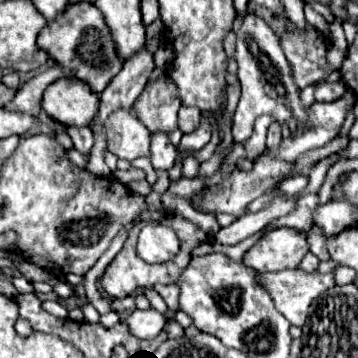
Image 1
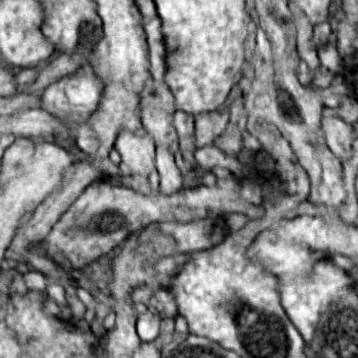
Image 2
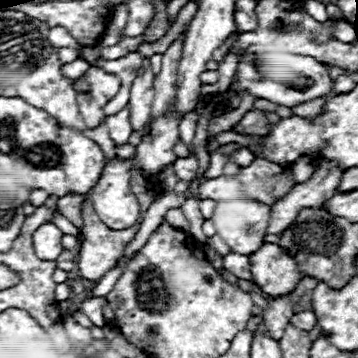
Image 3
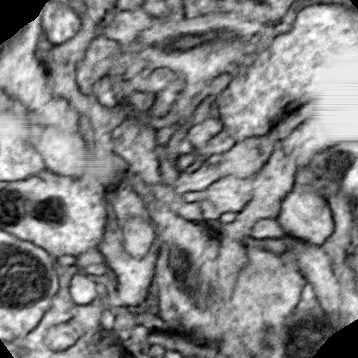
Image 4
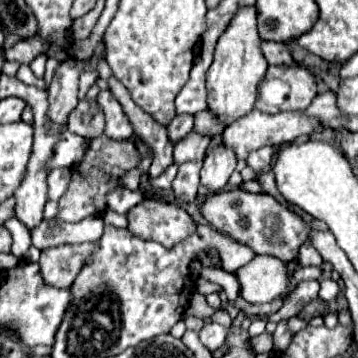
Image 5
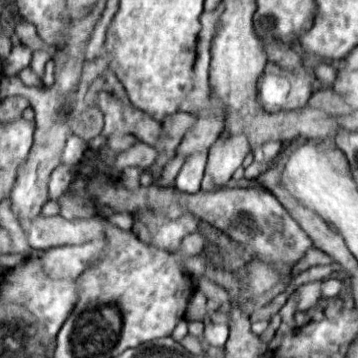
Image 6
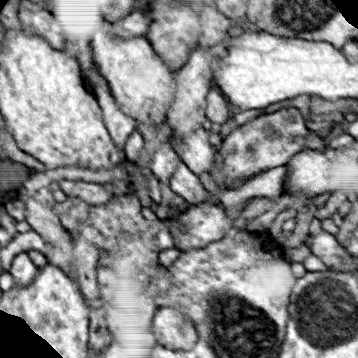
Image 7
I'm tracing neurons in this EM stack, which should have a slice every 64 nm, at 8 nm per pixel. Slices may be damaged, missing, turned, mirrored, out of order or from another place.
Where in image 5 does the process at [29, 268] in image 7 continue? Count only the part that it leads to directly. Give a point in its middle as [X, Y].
[10, 110]

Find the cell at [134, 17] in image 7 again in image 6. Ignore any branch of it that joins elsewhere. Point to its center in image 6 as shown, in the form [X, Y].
[283, 55]

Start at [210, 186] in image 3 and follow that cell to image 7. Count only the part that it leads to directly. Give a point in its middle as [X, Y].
[185, 182]

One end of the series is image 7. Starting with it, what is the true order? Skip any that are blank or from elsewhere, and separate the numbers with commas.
7, 5, 6, 2, 4, 1, 3

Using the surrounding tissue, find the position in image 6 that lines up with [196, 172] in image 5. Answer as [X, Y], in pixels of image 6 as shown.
[200, 170]

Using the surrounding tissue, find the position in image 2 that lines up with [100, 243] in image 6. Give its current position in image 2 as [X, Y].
[261, 244]

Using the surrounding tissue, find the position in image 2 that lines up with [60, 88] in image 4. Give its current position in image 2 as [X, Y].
[327, 219]

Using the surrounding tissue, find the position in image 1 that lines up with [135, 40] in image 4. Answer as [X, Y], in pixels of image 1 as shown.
[314, 130]

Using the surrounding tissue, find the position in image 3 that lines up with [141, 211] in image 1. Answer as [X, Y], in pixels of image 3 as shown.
[154, 221]

